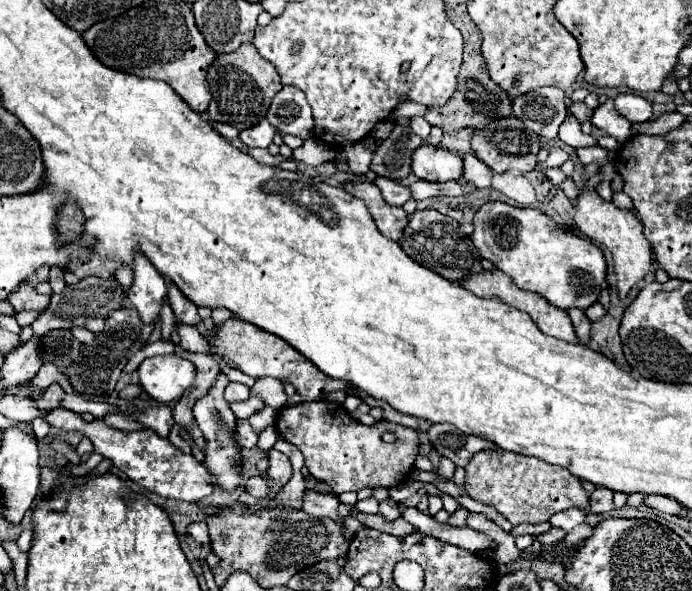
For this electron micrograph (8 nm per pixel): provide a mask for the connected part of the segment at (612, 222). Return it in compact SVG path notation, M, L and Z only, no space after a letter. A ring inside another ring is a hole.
M589 180L581 194L577 196L575 202L575 216L573 216L577 228L591 238L593 242L605 244L611 254L613 254L613 262L615 262L615 274L617 274L617 290L619 290L619 298L625 298L627 292L639 282L643 280L643 276L649 272L651 268L651 246L647 242L647 238L643 236L641 224L635 218L635 214L631 210L621 210L611 202L605 202L603 198L599 198L599 194L595 192L595 184Z

